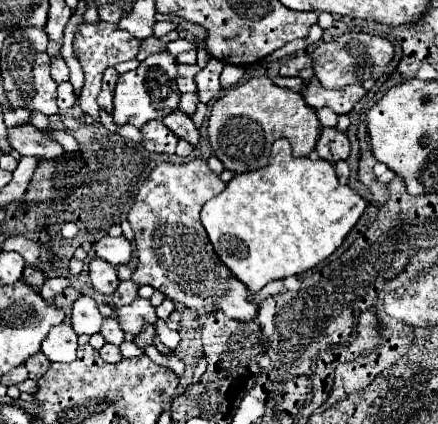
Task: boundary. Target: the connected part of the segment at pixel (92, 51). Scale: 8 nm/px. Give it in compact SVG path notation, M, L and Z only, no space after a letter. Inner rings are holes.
M82 23L76 37L74 37L74 51L76 51L76 57L84 69L84 77L86 77L86 83L84 83L84 89L78 97L78 103L80 103L80 109L90 115L94 121L98 121L98 103L96 103L96 97L98 97L98 91L100 91L100 83L102 83L102 73L104 69L108 67L114 67L116 63L122 63L122 61L128 61L128 59L134 59L136 53L138 53L138 47L140 47L140 41L130 37L128 31L120 31L116 25L112 23L96 23L96 25L86 25Z

